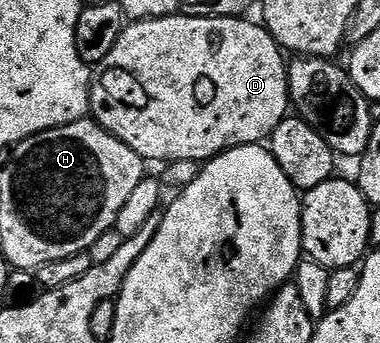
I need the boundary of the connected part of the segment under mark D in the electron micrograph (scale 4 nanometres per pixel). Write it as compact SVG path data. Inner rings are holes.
M162 16L156 20L137 20L128 23L123 29L121 38L117 38L117 46L109 50L107 57L100 64L94 65L91 78L90 115L95 123L101 125L107 132L112 132L118 140L125 142L129 150L143 157L144 161L163 160L197 160L206 162L214 156L227 152L230 148L240 148L243 144L257 144L266 141L276 126L285 119L289 112L289 97L287 95L287 66L284 49L280 48L271 33L262 23L254 24L251 18L237 16Z

